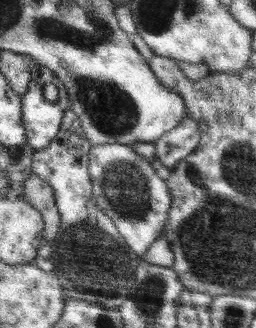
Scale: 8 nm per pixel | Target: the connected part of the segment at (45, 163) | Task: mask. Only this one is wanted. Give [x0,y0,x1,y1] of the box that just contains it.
[31,109,142,308]

